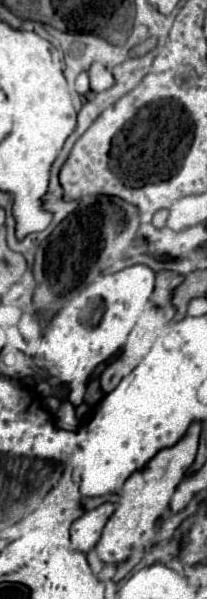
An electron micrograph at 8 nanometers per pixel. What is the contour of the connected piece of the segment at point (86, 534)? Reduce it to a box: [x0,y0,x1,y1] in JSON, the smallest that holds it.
[70,502,114,552]

